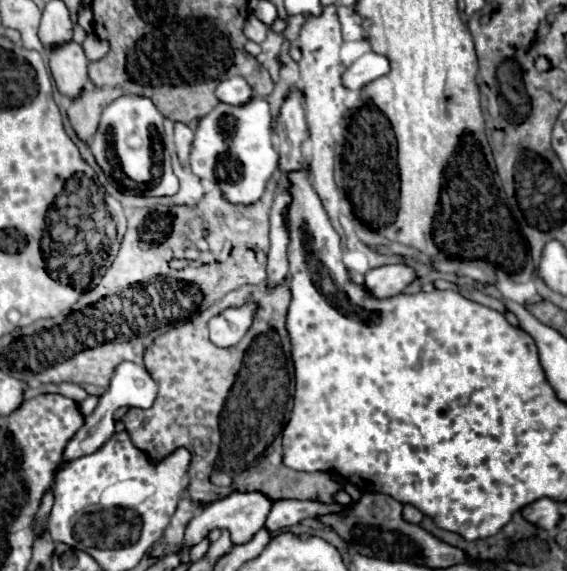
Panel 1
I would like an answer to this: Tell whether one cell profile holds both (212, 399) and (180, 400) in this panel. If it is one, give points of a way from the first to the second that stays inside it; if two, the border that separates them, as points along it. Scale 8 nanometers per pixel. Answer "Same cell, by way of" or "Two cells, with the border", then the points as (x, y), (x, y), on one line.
Same cell, by way of (197, 398)

